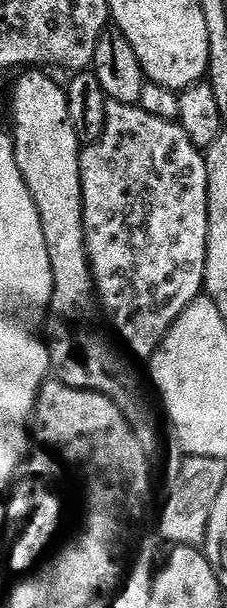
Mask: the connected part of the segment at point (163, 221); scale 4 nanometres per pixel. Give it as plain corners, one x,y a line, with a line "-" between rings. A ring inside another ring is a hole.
110,101
106,107
106,126
96,139
96,143
85,146
80,159
80,177
82,179
82,198
84,199
84,227
86,228
86,250
90,256
90,269
94,273
94,289
110,316
116,332
122,341
138,357
149,359
162,346
179,315
191,305
203,292
206,284
206,248
208,247
208,167
203,150
198,149
188,139
177,120
166,121
163,117
152,115
141,104
125,105
119,101

